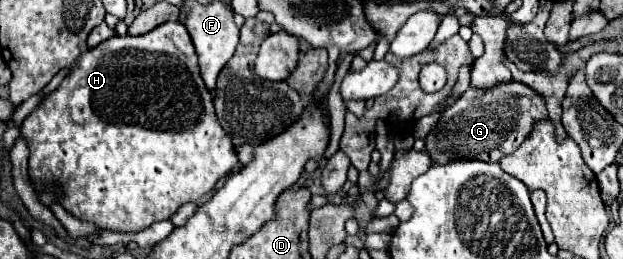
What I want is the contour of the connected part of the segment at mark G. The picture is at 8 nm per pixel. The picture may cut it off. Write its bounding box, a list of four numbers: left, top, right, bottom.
[425,81,547,165]

